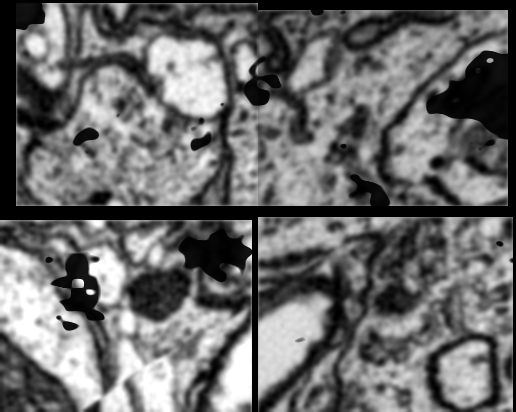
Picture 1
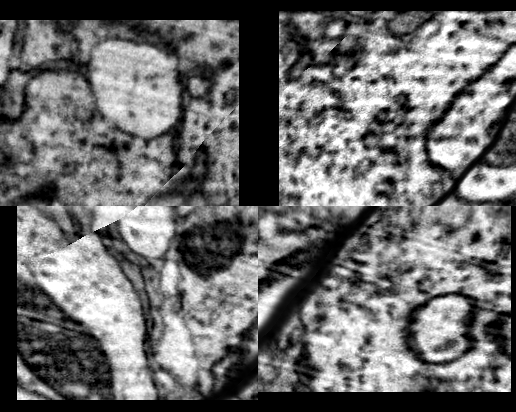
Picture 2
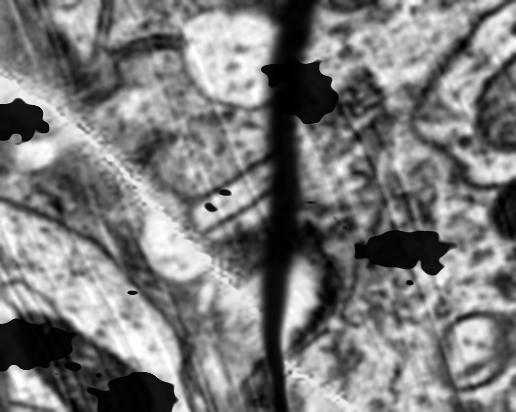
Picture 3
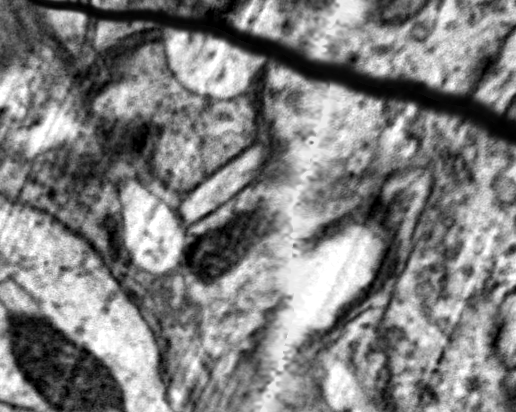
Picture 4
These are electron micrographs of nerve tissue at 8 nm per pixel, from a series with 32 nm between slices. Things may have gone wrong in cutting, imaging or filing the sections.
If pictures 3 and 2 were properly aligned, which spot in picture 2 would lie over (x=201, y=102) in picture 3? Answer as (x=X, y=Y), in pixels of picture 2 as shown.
(x=104, y=129)

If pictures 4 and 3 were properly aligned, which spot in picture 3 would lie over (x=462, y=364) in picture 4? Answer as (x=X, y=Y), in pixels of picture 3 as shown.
(x=416, y=382)

